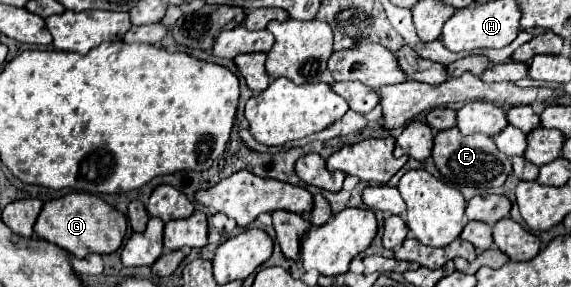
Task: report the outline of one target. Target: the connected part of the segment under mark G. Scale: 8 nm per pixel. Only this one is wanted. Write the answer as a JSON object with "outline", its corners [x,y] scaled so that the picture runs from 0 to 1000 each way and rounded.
{"outline":[[[128,666],[107,693],[82,700],[61,777],[65,826],[96,847],[100,861],[114,868],[131,895],[152,895],[156,882],[173,882],[173,889],[198,882],[212,861],[219,812],[222,812],[222,763],[215,742],[187,714],[170,679],[142,666]]]}

